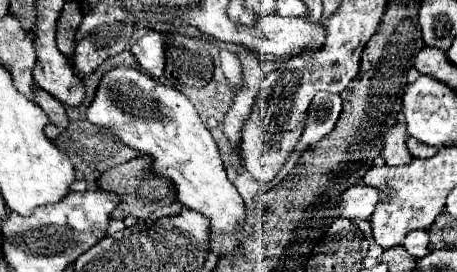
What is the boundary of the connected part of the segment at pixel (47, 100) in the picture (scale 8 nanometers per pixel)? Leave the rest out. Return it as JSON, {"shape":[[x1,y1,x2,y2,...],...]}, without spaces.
{"shape":[[34,85,36,93,34,93,34,101,42,107,44,113,48,113,48,119,50,123,58,125,58,127,66,127,68,125,68,117,66,117,66,111,64,111,64,105,54,99,52,95,48,95,44,89,40,89,38,85]]}

